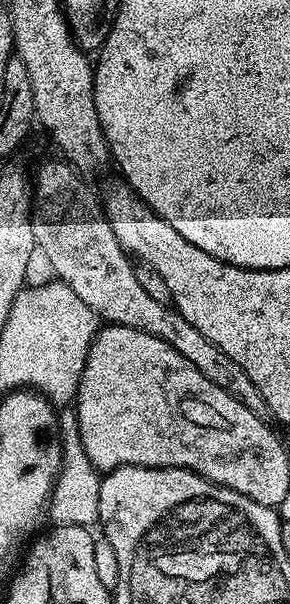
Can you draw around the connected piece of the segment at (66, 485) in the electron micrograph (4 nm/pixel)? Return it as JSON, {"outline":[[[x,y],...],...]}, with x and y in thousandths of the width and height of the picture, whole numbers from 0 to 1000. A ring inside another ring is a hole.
{"outline":[[[224,674],[203,684],[203,709],[224,752],[210,762],[210,785],[197,788],[197,803],[162,844],[162,856],[183,869],[255,869],[259,873],[321,873],[345,864],[341,806],[352,785],[321,772],[303,750],[286,743],[276,720],[276,697],[262,675]]]}

